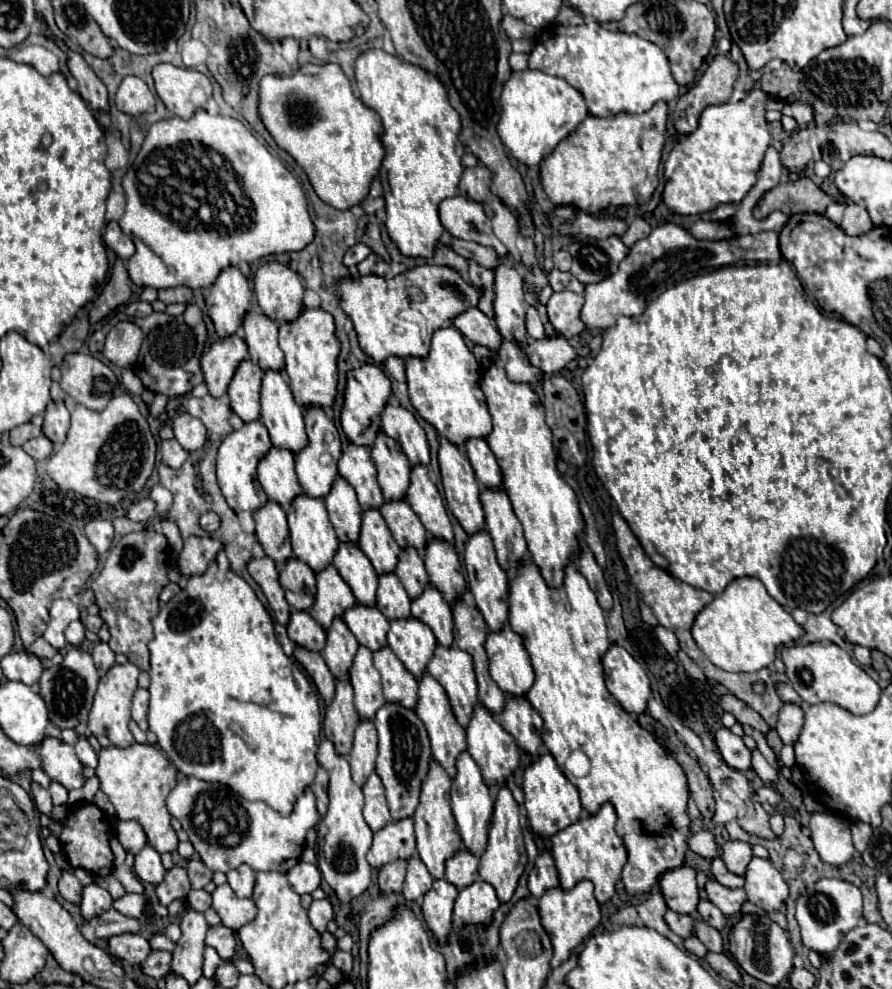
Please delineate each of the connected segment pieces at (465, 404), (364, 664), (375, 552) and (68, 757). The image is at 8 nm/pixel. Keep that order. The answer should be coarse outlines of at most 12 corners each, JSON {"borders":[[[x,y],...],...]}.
{"borders":[[[457,328],[405,366],[411,404],[459,446],[491,432]],[[359,646],[349,670],[355,708],[373,720],[383,706],[371,650]],[[377,508],[363,512],[357,544],[377,574],[395,570],[399,546]],[[45,738],[43,770],[67,790],[85,784],[73,746]]]}

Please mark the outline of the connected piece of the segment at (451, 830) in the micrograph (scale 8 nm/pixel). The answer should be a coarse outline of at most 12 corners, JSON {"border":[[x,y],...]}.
{"border":[[435,760],[415,810],[417,852],[433,878],[461,846],[449,774]]}

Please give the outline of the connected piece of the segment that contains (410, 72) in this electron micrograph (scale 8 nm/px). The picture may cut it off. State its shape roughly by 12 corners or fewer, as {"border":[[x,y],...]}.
{"border":[[369,48],[363,104],[381,116],[387,232],[429,258],[465,148],[433,72]]}

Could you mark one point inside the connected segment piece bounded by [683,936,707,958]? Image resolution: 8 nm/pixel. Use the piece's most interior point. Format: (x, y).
(692, 944)

